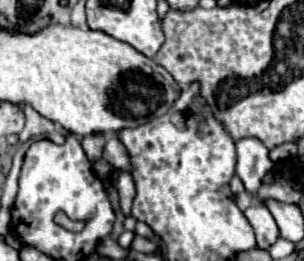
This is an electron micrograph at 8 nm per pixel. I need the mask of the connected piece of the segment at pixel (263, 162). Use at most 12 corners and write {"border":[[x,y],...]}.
{"border":[[257,138],[235,142],[235,174],[255,194],[267,172],[277,170]]}

